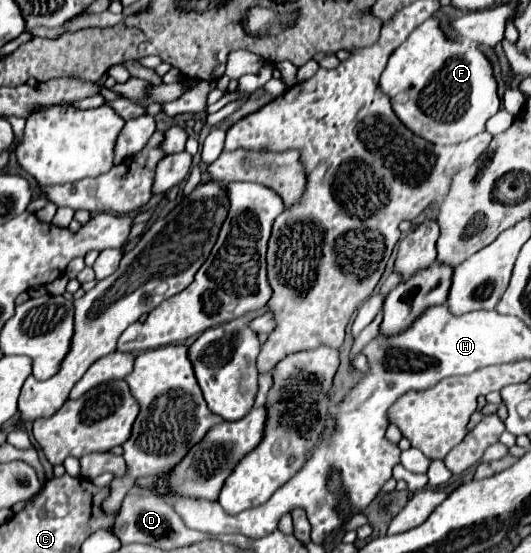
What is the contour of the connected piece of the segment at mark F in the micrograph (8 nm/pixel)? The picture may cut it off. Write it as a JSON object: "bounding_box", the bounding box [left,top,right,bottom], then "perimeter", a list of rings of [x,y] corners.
{"bounding_box":[379,16,499,144],"perimeter":[[[435,16],[421,22],[389,56],[379,86],[391,98],[399,120],[433,144],[457,144],[485,132],[487,120],[499,110],[491,62],[477,46],[449,40]]]}

